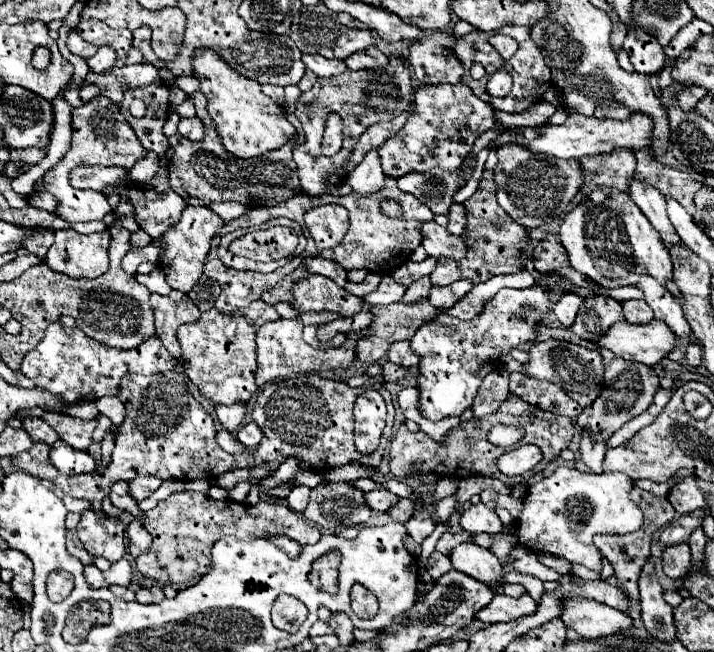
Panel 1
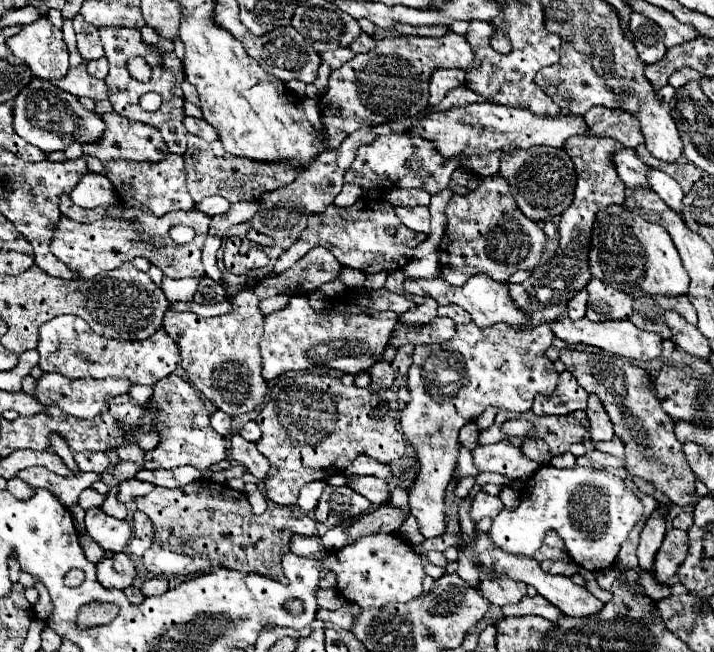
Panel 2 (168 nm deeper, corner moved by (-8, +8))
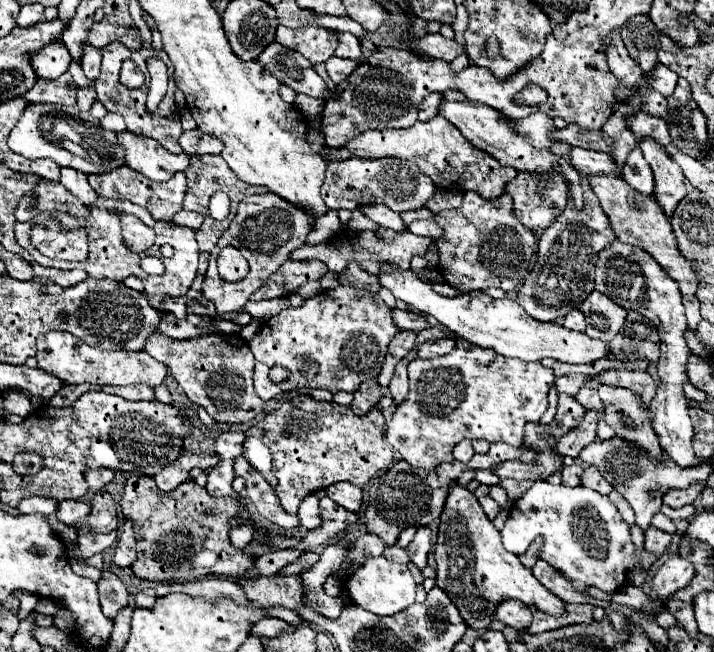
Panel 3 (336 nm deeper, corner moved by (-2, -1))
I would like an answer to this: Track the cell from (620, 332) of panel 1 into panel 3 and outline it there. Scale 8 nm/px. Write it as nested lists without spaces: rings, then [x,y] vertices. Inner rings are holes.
[[[385,270],[381,276],[381,286],[393,292],[395,298],[403,300],[405,304],[413,306],[419,312],[427,312],[435,316],[443,326],[447,326],[451,332],[457,336],[469,340],[471,344],[477,344],[481,348],[493,348],[495,352],[509,356],[509,358],[519,358],[519,360],[543,360],[543,358],[555,358],[561,362],[571,362],[571,364],[593,364],[595,360],[601,360],[611,354],[609,344],[603,344],[595,338],[589,338],[585,332],[573,332],[567,330],[559,324],[551,322],[539,322],[531,316],[525,314],[525,310],[515,302],[515,300],[493,300],[481,290],[465,292],[455,298],[445,298],[437,294],[429,282],[419,280],[411,270],[399,272],[399,270]]]

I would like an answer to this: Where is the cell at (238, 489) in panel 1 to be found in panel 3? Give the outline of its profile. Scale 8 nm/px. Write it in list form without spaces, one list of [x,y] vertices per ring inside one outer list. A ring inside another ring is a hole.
[[[301,392],[295,398],[283,400],[277,410],[267,412],[253,428],[245,432],[247,440],[243,442],[243,456],[271,484],[283,510],[287,514],[295,514],[299,508],[299,502],[307,494],[313,494],[321,488],[327,488],[343,480],[363,488],[379,472],[385,472],[387,468],[391,468],[391,464],[395,462],[393,448],[391,444],[387,444],[383,432],[385,432],[385,416],[377,408],[369,410],[365,416],[357,416],[355,412],[351,412],[351,406],[341,406],[333,400],[319,402],[319,400],[313,400],[309,394]]]

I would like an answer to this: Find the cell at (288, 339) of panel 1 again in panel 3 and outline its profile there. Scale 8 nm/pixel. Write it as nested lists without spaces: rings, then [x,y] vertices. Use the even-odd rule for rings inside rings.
[[[351,286],[319,292],[305,300],[301,308],[285,308],[269,318],[249,340],[255,356],[255,392],[263,400],[295,388],[355,392],[361,382],[379,376],[387,344],[397,332],[399,328],[391,318],[391,310],[379,294]],[[273,366],[287,368],[291,376],[283,382],[273,382],[269,378]]]

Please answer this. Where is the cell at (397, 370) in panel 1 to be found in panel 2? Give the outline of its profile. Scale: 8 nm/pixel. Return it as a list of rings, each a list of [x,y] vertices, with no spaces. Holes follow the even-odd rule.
[[[381,361],[371,367],[371,389],[373,391],[389,389],[393,385],[393,381],[395,381],[395,371],[389,363]]]

